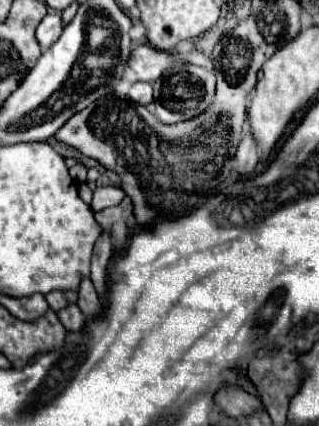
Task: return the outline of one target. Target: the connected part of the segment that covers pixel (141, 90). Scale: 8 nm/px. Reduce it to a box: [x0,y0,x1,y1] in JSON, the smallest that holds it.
[129,82,153,104]

